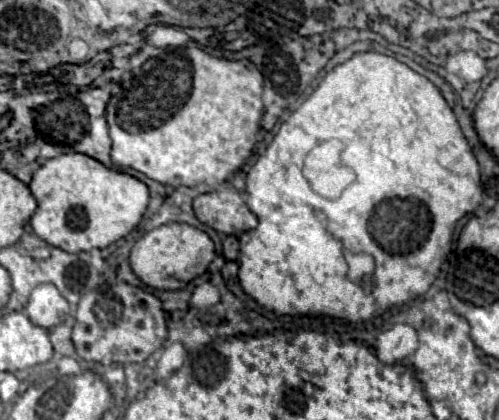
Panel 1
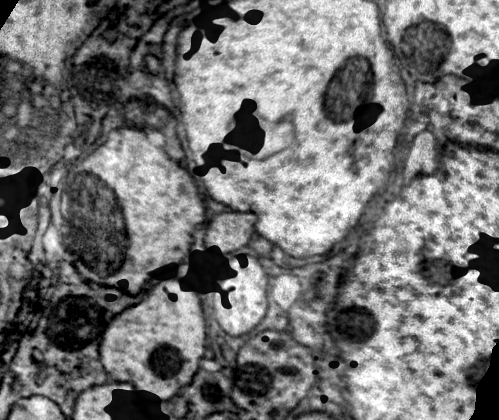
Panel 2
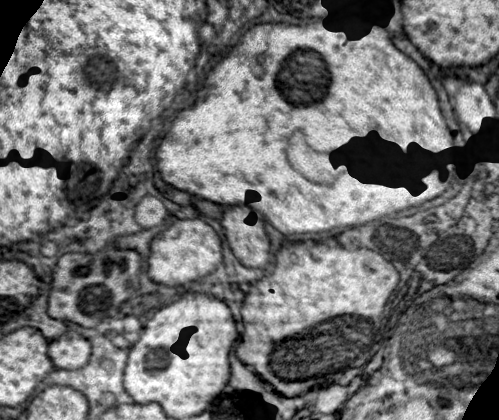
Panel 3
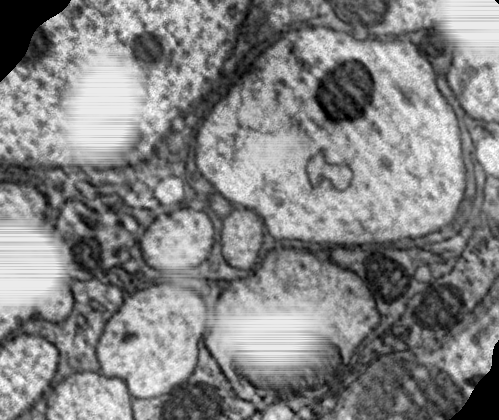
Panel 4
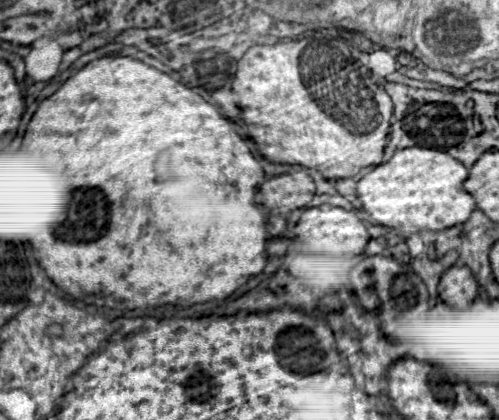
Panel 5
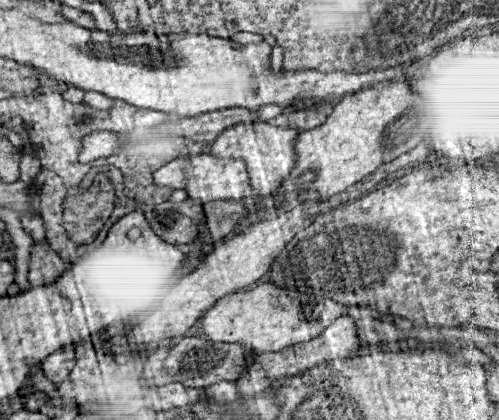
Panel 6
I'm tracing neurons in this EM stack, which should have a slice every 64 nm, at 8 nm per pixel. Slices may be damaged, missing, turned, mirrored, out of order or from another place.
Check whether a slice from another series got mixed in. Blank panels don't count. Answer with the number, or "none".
6

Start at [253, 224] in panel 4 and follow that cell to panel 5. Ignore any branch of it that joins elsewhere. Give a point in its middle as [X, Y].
[287, 193]

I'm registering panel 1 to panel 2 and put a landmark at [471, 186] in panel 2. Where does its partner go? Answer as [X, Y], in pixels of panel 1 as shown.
[389, 398]

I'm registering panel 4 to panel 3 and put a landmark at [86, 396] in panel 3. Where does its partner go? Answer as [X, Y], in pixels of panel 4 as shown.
[56, 352]

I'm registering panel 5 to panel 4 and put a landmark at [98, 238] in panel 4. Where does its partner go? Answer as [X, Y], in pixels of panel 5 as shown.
[387, 297]

